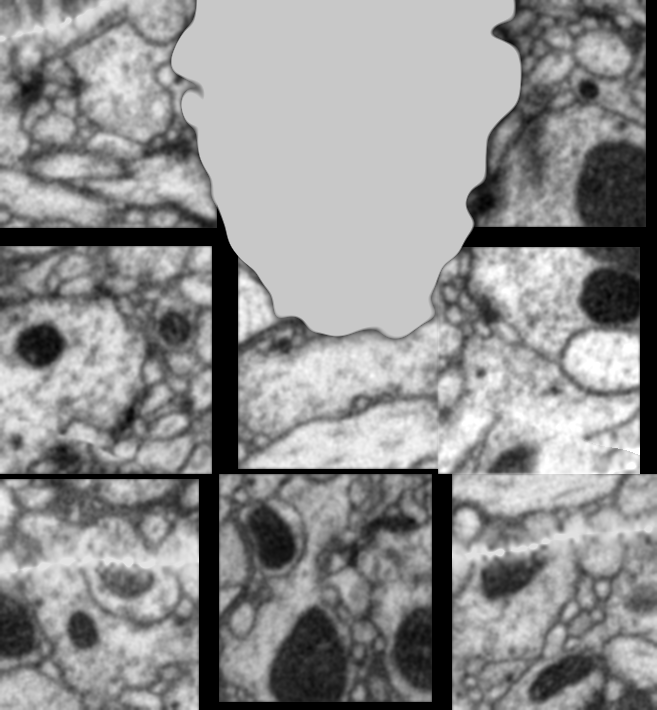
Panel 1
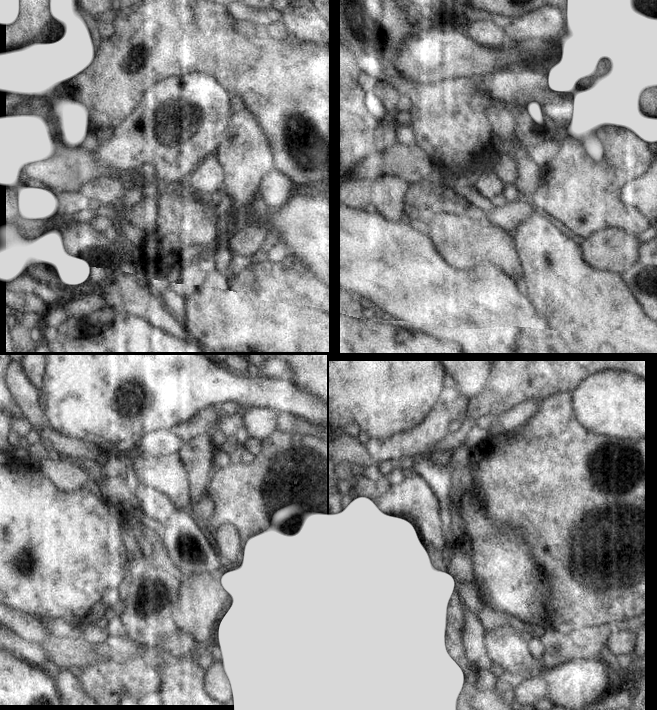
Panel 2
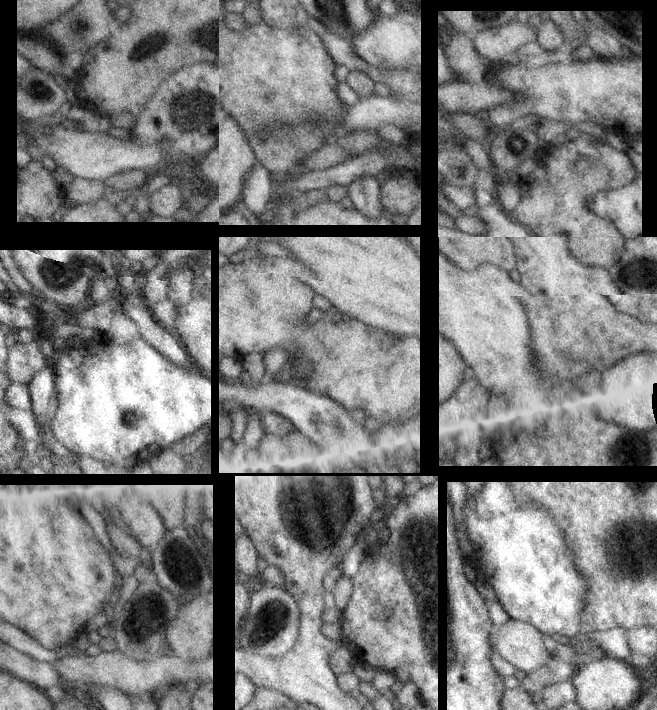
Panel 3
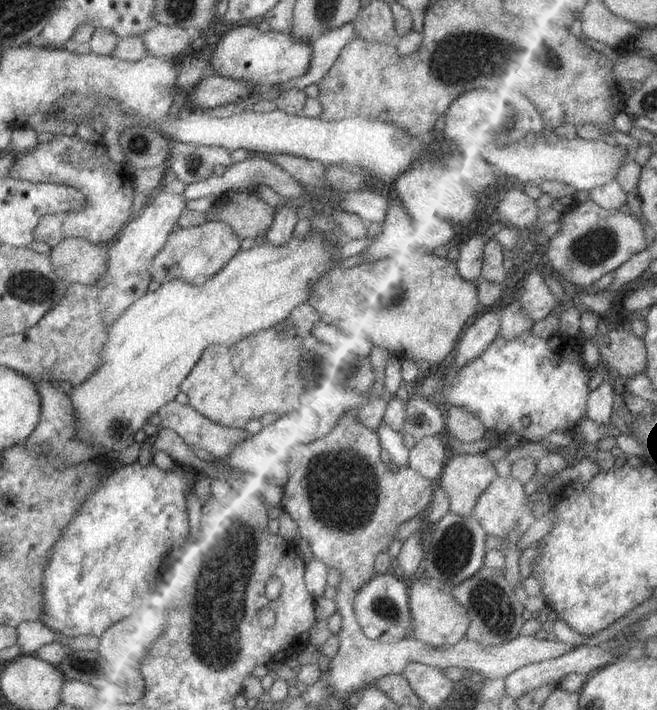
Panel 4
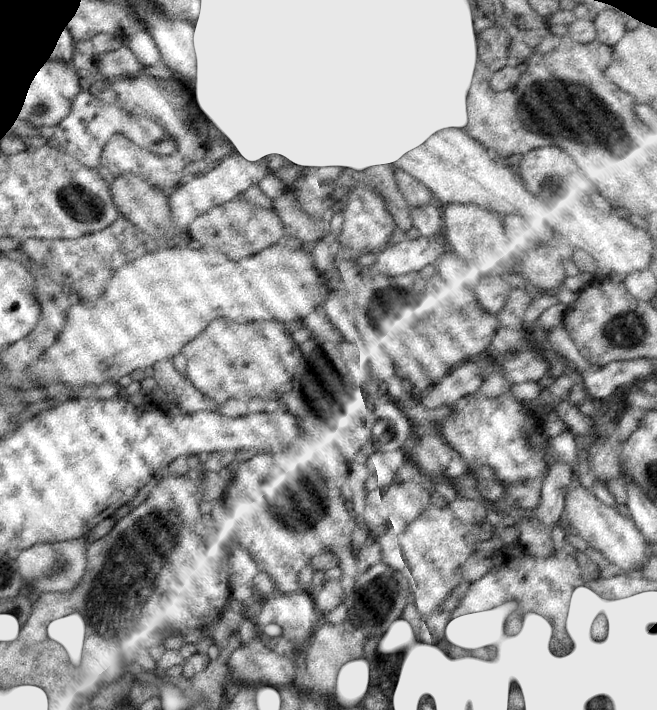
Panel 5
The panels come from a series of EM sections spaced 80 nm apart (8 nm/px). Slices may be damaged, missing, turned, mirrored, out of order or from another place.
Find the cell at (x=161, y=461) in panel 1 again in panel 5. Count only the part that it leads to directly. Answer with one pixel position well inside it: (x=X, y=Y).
(x=399, y=503)

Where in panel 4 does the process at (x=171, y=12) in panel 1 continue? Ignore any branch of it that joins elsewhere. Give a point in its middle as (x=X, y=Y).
(x=77, y=262)

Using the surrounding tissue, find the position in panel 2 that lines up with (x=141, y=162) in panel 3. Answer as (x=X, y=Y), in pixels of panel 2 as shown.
(x=128, y=175)

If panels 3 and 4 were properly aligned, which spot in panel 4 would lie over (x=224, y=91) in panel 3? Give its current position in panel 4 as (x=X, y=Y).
(x=428, y=108)

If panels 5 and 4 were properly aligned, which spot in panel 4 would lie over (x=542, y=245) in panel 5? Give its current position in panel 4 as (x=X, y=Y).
(x=500, y=190)

